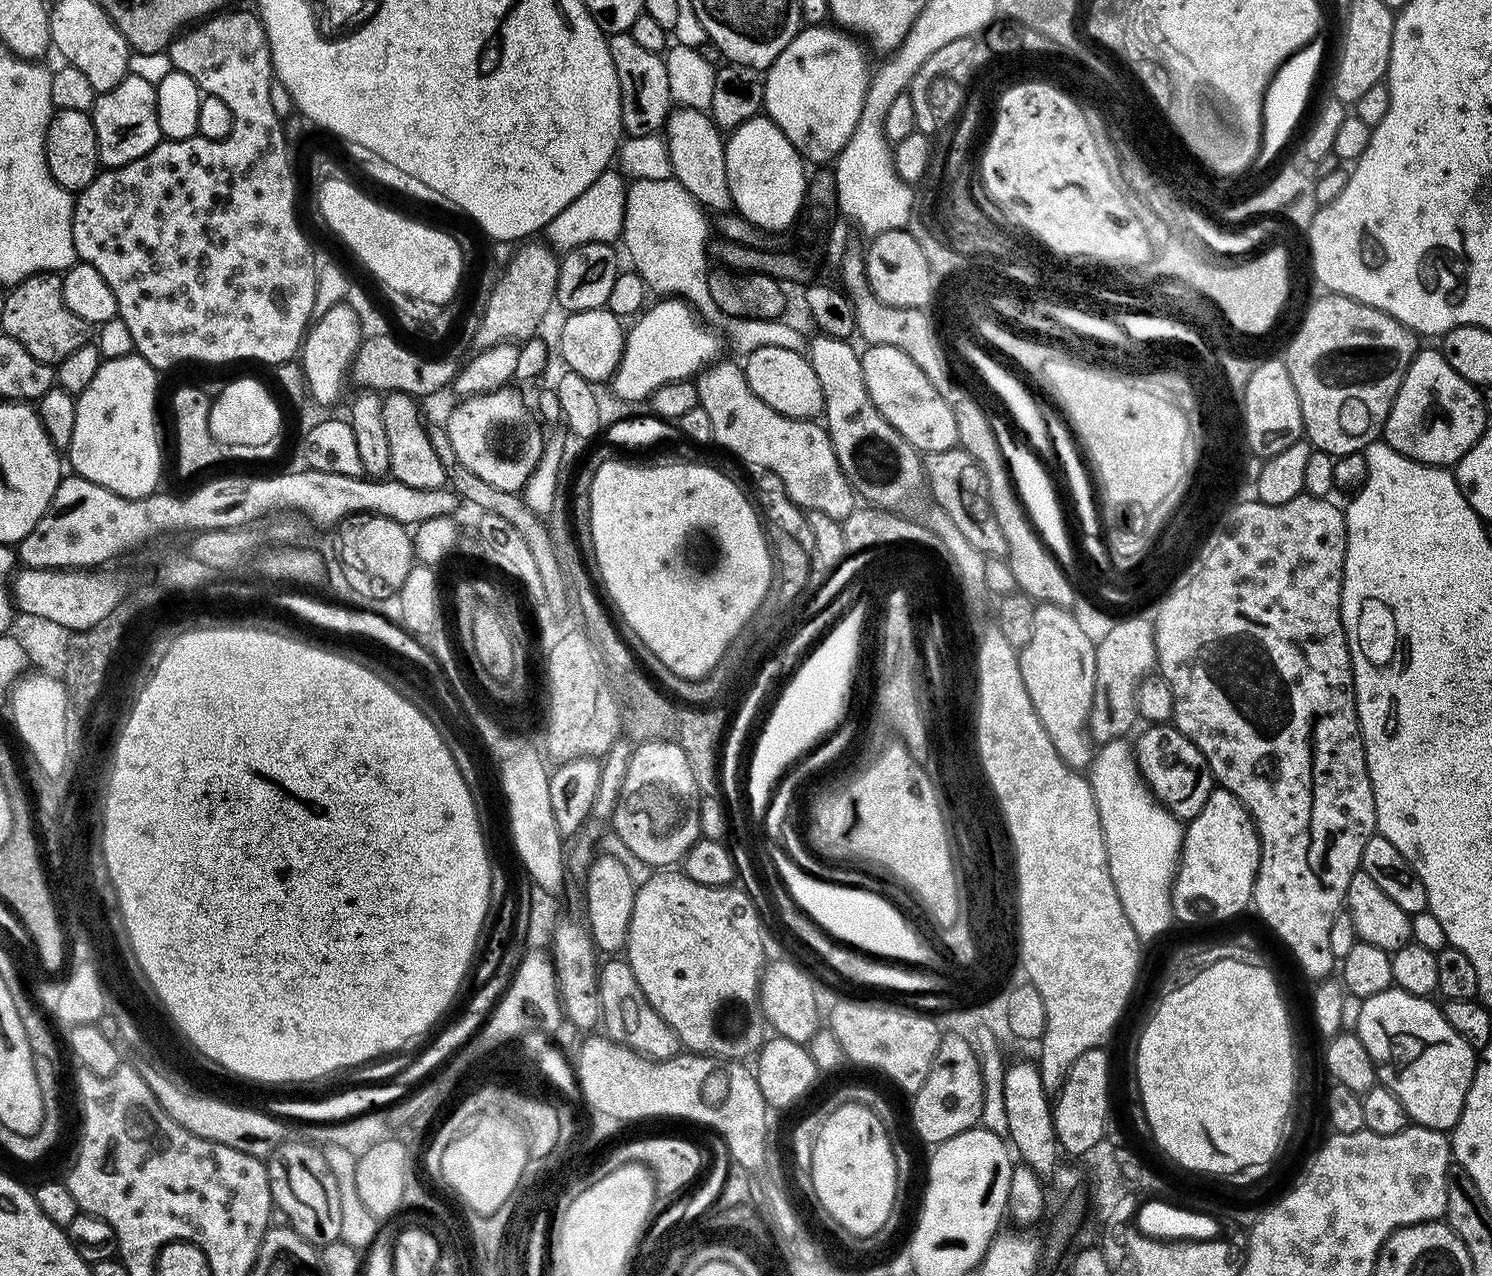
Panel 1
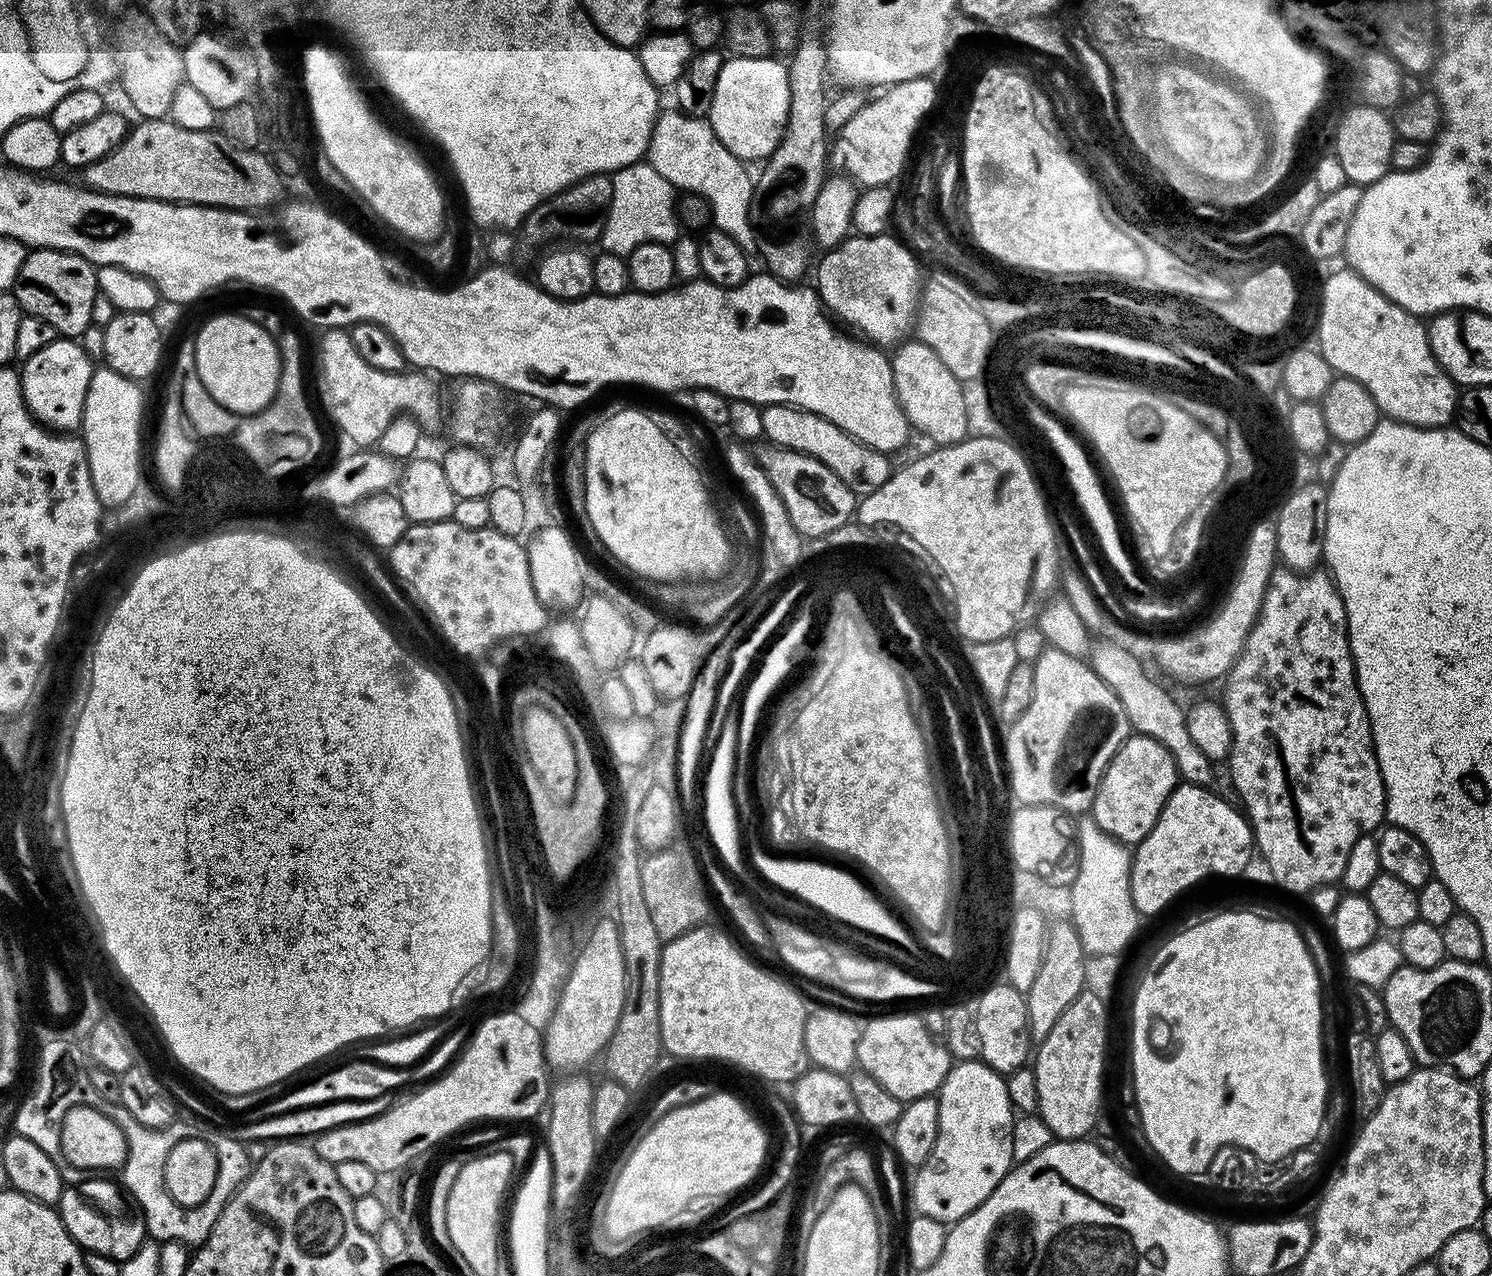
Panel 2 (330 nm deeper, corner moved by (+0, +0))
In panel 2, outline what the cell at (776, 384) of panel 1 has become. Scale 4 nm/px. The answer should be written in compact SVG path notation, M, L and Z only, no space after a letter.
M769 404L762 414L763 439L769 445L778 448L789 448L795 452L801 452L820 460L822 466L834 470L842 482L855 492L857 497L863 498L878 490L888 481L890 467L889 457L885 453L867 448L860 440L855 440L850 434L846 434L834 422L822 418L813 412L807 412L801 408L792 408L788 404Z

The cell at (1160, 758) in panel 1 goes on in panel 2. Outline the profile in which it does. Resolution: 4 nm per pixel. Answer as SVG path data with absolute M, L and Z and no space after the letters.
M1129 735L1102 774L1102 782L1094 794L1090 818L1120 843L1137 846L1154 829L1177 783L1176 763L1170 750L1149 736Z

